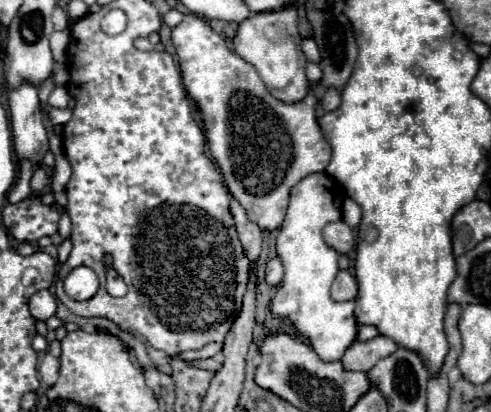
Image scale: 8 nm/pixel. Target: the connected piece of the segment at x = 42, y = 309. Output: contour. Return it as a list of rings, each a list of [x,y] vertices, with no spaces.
[[[40,290],[34,296],[30,296],[28,308],[36,320],[48,320],[56,314],[56,300],[48,290]]]

